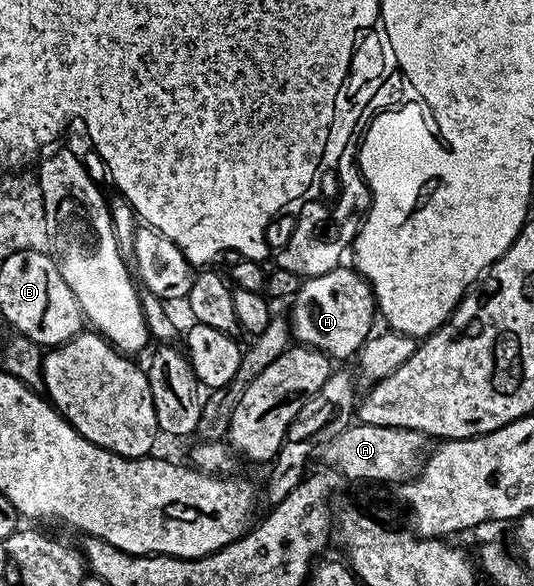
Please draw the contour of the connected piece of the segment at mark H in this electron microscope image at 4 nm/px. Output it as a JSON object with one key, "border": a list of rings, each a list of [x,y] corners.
{"border":[[[346,264],[337,266],[332,272],[324,272],[324,276],[305,279],[299,285],[289,306],[288,319],[293,337],[301,345],[311,346],[331,360],[337,360],[337,358],[353,359],[375,329],[373,326],[374,318],[376,322],[376,307],[372,288],[357,270]]]}

